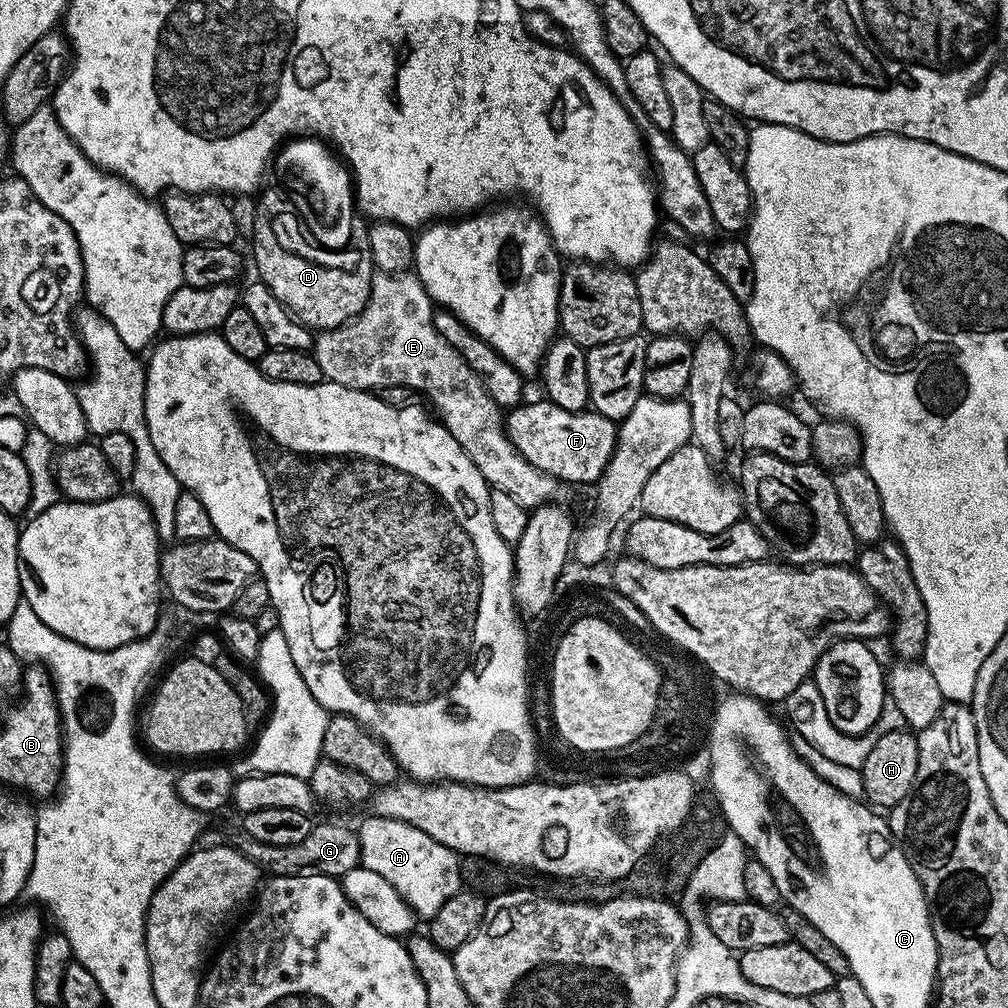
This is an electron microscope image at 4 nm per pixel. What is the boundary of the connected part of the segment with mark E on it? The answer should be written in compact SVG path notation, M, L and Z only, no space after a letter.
M385 272L373 275L370 298L359 314L353 320L347 320L342 326L321 331L314 340L314 355L318 366L322 366L322 374L325 381L333 384L341 384L347 388L359 388L361 390L380 390L376 388L413 388L424 396L432 399L432 404L437 408L438 419L444 425L444 429L453 436L466 450L470 462L478 466L482 478L488 484L489 489L497 488L506 490L510 498L515 498L524 508L529 510L541 508L544 504L555 501L558 481L548 472L540 472L510 442L508 432L504 429L504 416L501 408L494 402L494 398L486 390L486 386L462 362L462 354L434 330L434 318L432 313L434 305L428 291L422 286L422 282L414 274L401 274L391 276Z

